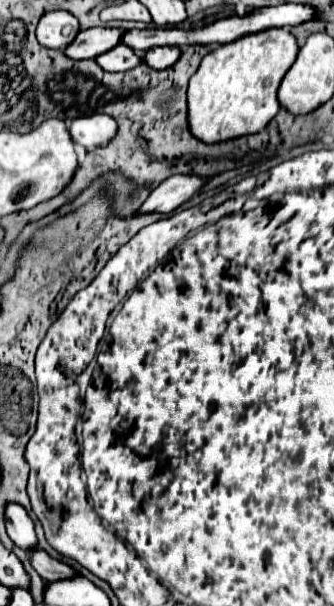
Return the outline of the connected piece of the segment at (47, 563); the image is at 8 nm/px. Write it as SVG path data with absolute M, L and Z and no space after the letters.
M37 548L35 552L29 552L29 556L31 556L31 564L33 564L33 568L35 568L47 582L69 580L69 578L77 576L77 572L75 572L69 564L51 558L45 550L39 550L39 548Z

